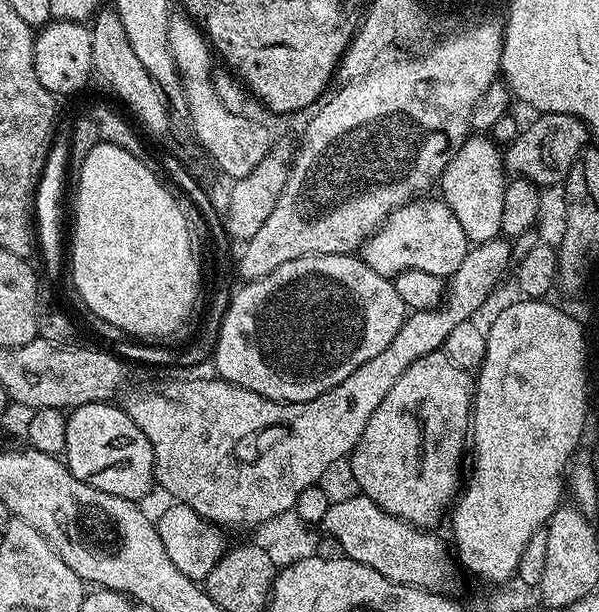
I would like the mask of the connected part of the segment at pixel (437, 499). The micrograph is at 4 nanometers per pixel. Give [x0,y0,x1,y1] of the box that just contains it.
[349,354,474,528]

